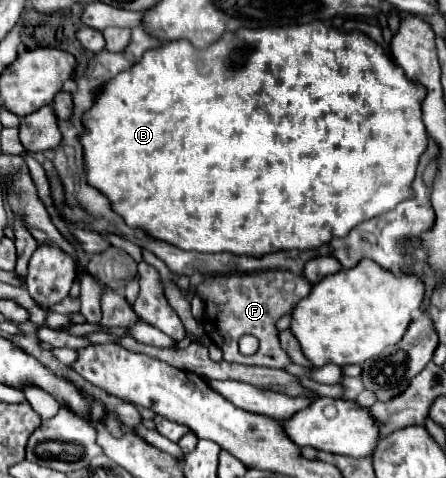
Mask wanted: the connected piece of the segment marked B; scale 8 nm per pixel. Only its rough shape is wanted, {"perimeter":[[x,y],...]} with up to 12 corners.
{"perimeter":[[364,33],[146,51],[86,183],[184,251],[412,197],[426,89]]}

